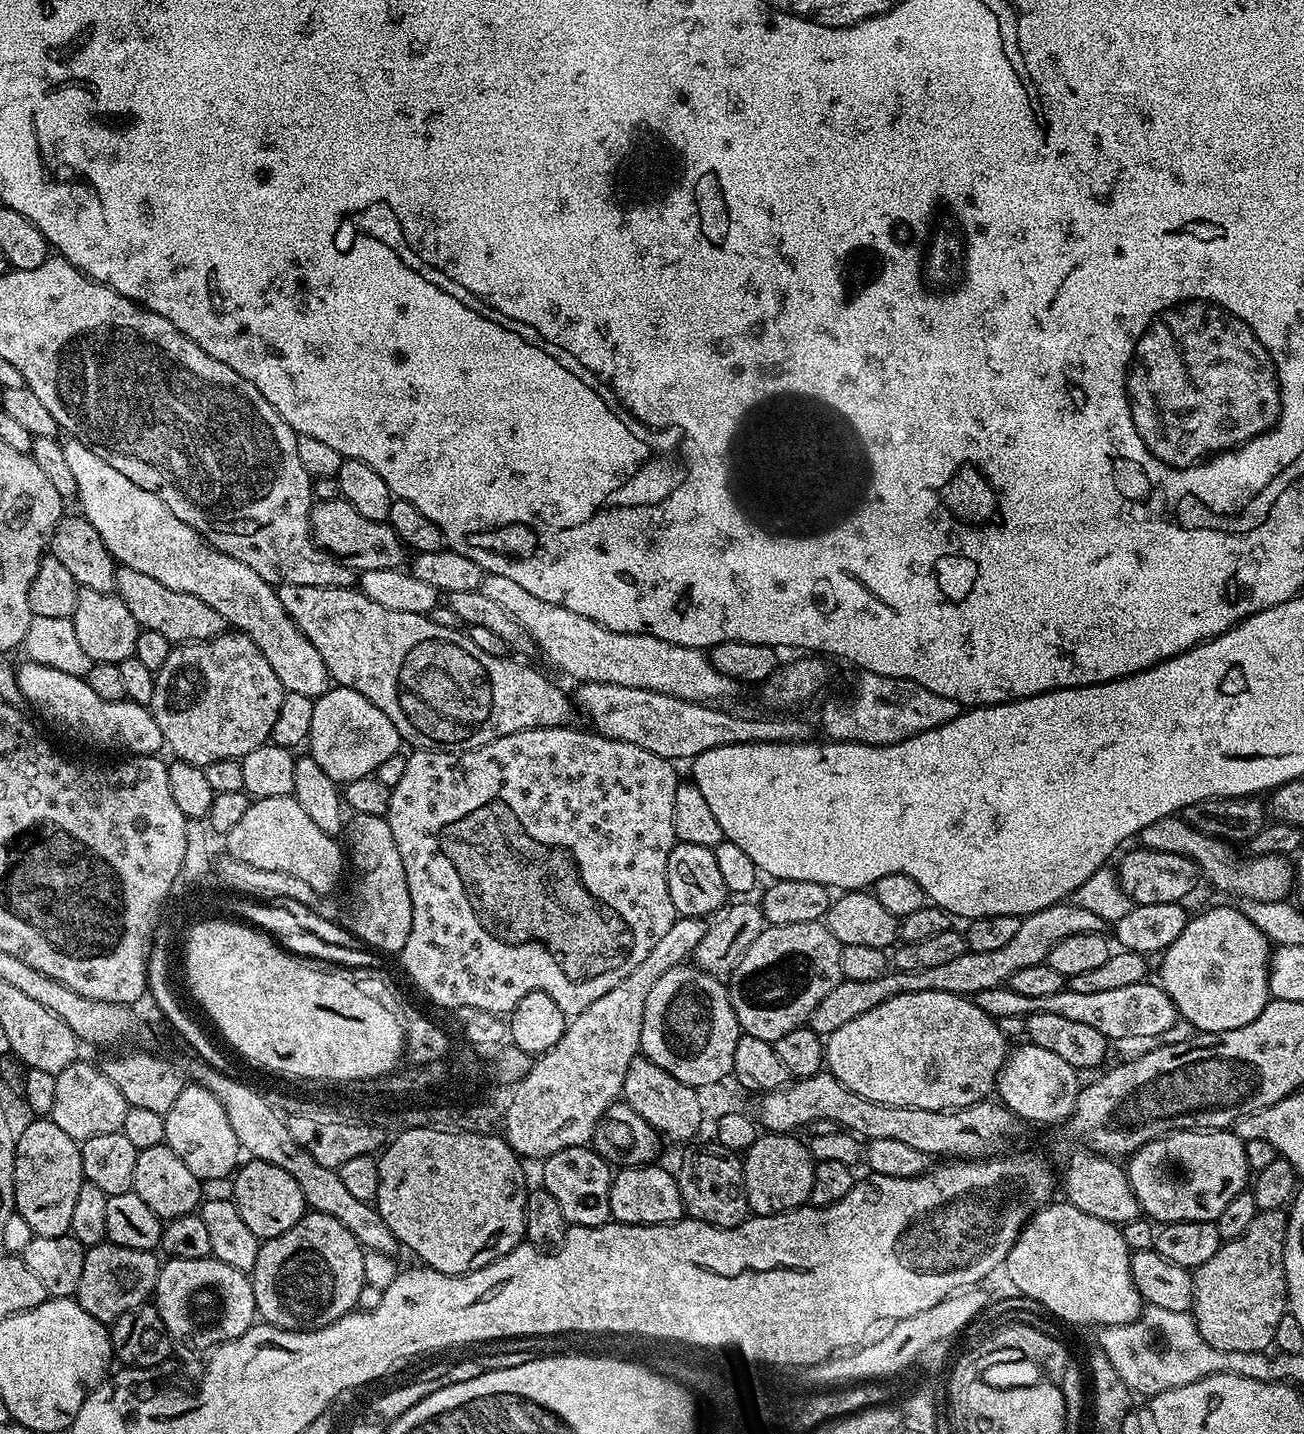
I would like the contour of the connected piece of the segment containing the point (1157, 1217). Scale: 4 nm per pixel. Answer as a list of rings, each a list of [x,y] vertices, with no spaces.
[[[1189,1130],[1168,1132],[1132,1153],[1126,1164],[1128,1181],[1147,1219],[1163,1226],[1174,1222],[1216,1221],[1239,1192],[1250,1184],[1250,1169],[1246,1162],[1244,1140],[1232,1130]]]

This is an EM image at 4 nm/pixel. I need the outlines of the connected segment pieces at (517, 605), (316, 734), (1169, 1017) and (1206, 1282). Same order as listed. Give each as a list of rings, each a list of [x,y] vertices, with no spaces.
[[[485,575],[479,589],[486,594],[486,598],[494,598],[494,602],[502,606],[502,610],[509,612],[527,630],[541,657],[544,655],[554,667],[561,668],[568,676],[573,676],[576,682],[634,686],[642,690],[654,690],[662,694],[670,694],[674,698],[697,702],[724,702],[720,700],[728,700],[738,691],[736,681],[714,670],[712,657],[705,649],[678,646],[674,642],[648,636],[645,632],[642,634],[615,632],[598,622],[590,622],[590,618],[582,618],[582,614],[574,614],[574,610],[554,606],[554,602],[546,602],[543,598],[529,594],[525,588],[518,586],[518,582],[512,581],[511,578]]]
[[[332,686],[315,697],[314,718],[310,721],[306,748],[314,762],[322,766],[322,771],[330,774],[335,784],[343,786],[363,776],[373,775],[386,758],[401,751],[402,741],[394,722],[390,722],[390,718],[386,718],[374,702],[349,688]]]
[[[1145,982],[1134,986],[1121,986],[1115,990],[1101,990],[1094,994],[1078,994],[1071,986],[1065,986],[1058,994],[1048,994],[1046,998],[1026,998],[1011,988],[991,988],[982,990],[974,998],[986,1015],[997,1022],[1012,1020],[1015,1016],[1027,1018],[1034,1012],[1058,1014],[1074,1022],[1082,1022],[1099,1030],[1109,1041],[1144,1040],[1147,1036],[1164,1036],[1178,1023],[1178,1013],[1170,994],[1159,983]]]
[[[1278,1210],[1257,1211],[1254,1222],[1246,1226],[1246,1234],[1233,1240],[1225,1240],[1220,1245],[1218,1254],[1202,1262],[1192,1272],[1192,1307],[1193,1318],[1198,1330],[1214,1350],[1246,1350],[1262,1352],[1273,1347],[1274,1330],[1278,1322],[1288,1312],[1288,1287],[1284,1269],[1284,1239],[1288,1233],[1288,1212]]]

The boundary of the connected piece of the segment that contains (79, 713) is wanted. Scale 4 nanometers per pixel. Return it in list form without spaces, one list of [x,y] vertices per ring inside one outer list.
[[[24,662],[16,668],[16,681],[20,699],[26,705],[33,704],[42,715],[56,724],[65,724],[76,736],[97,744],[100,748],[117,748],[120,754],[151,756],[165,747],[162,730],[154,722],[151,711],[143,704],[135,704],[130,699],[106,702],[90,690],[87,679],[74,674],[62,674],[51,666]]]

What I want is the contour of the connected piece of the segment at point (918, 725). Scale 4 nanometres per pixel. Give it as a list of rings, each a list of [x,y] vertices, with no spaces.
[[[866,671],[859,675],[852,696],[845,700],[832,696],[820,712],[820,724],[829,741],[845,740],[870,746],[897,744],[946,722],[954,722],[961,714],[962,706],[954,698],[942,698],[942,694],[934,694],[934,690],[926,690],[926,686],[918,686],[913,680]]]

